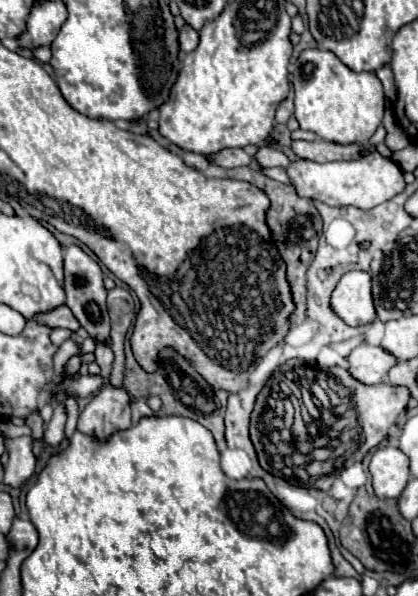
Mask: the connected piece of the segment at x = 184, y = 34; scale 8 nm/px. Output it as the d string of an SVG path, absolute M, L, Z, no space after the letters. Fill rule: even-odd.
M183 26L179 30L179 50L181 52L193 52L199 44L199 34L191 26Z

